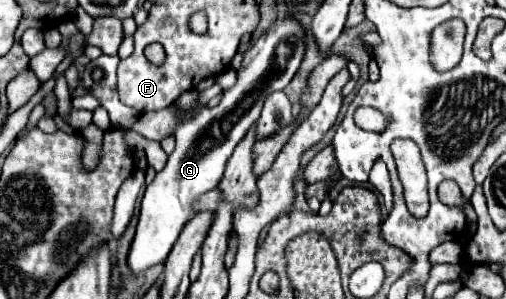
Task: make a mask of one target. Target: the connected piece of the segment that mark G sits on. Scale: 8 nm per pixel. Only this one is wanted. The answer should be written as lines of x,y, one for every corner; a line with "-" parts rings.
279,17
275,25
265,31
245,53
241,69
237,71
237,85
223,93
221,103
213,109
201,109
193,119
183,121
181,127
175,129
175,153
169,155
167,165
155,175
141,201
139,223
131,251
127,255
127,265
133,275
165,263
173,243
177,241
177,235
193,215
193,203
219,185
233,147
241,141
245,129
249,129
259,119
263,99
275,91
285,89
285,85
297,73
301,59
303,27
299,27
299,23
295,23
293,19

